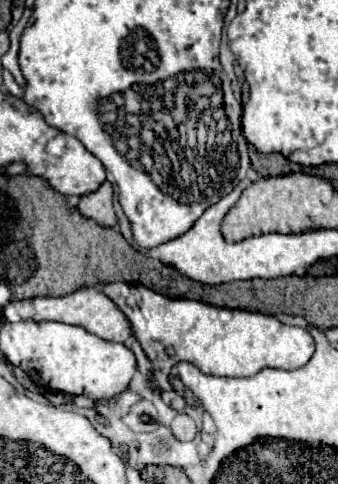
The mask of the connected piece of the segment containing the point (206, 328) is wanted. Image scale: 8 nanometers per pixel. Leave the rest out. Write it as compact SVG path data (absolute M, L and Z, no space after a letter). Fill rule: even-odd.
M106 283L102 291L128 317L134 337L154 365L154 379L164 391L172 389L168 375L180 361L190 361L210 375L250 377L264 367L298 369L314 355L312 335L302 327L280 323L274 315L214 307L194 299L170 299L140 283ZM168 347L174 349L174 355L166 353Z

